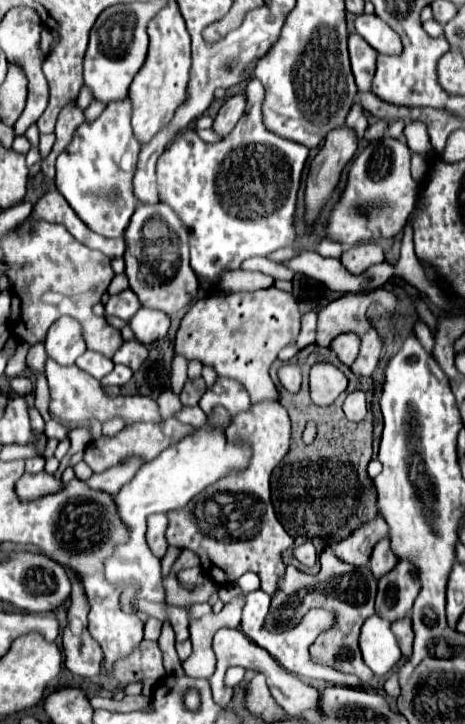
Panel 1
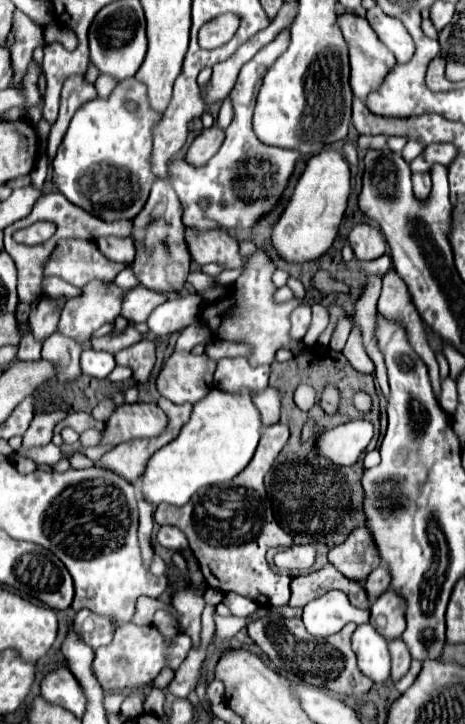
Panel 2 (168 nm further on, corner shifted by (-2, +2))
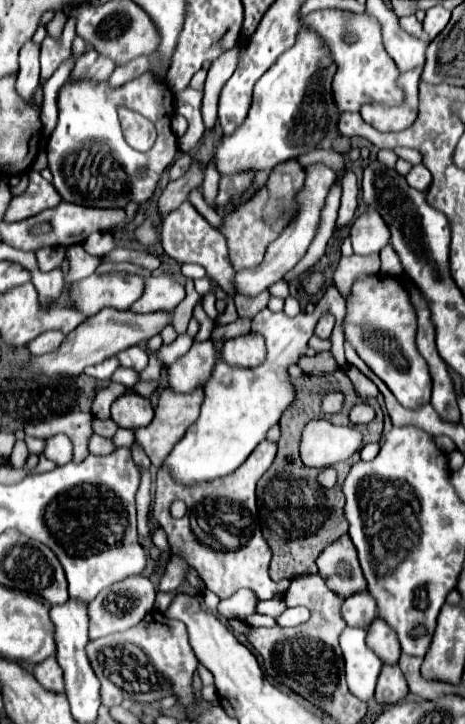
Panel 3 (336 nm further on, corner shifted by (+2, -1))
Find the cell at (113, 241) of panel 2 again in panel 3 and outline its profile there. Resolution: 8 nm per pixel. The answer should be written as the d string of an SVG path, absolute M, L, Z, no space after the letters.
M93 233L93 235L89 235L89 239L83 243L83 249L85 249L89 255L103 257L103 255L109 255L111 249L117 249L117 239L115 239L111 233Z

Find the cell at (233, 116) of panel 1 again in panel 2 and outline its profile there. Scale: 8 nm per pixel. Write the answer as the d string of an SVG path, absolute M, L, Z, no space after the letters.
M217 124L203 130L187 150L187 156L185 156L187 164L191 164L195 168L205 166L211 160L211 156L217 154L217 150L221 148L223 138L225 138L225 132L221 128L217 128Z

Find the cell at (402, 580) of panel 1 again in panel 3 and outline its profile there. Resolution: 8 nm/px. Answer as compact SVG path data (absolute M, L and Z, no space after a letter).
M373 619L373 623L367 629L367 643L369 647L381 655L383 663L397 663L401 649L399 649L399 639L397 633L381 619Z

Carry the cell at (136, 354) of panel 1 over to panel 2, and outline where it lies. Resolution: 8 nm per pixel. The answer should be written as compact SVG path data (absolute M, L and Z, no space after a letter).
M141 340L139 344L134 344L116 353L115 360L118 365L131 366L133 378L137 382L147 383L156 361L155 343L151 340Z

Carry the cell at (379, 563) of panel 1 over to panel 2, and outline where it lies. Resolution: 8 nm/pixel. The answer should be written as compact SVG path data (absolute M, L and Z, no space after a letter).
M379 566L377 570L373 570L363 586L365 586L369 602L375 602L389 588L389 572L387 572L387 568Z

